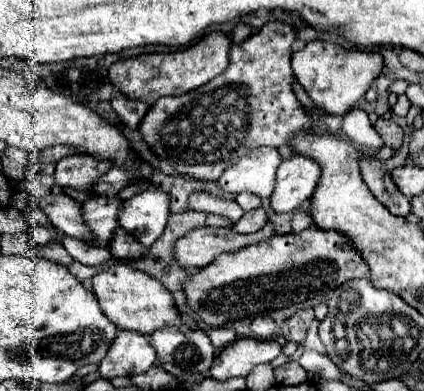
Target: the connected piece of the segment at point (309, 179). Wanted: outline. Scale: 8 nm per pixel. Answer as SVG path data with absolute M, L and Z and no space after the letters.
M293 156L277 170L277 186L271 196L275 212L295 212L301 202L309 200L321 178L319 164L307 156Z

